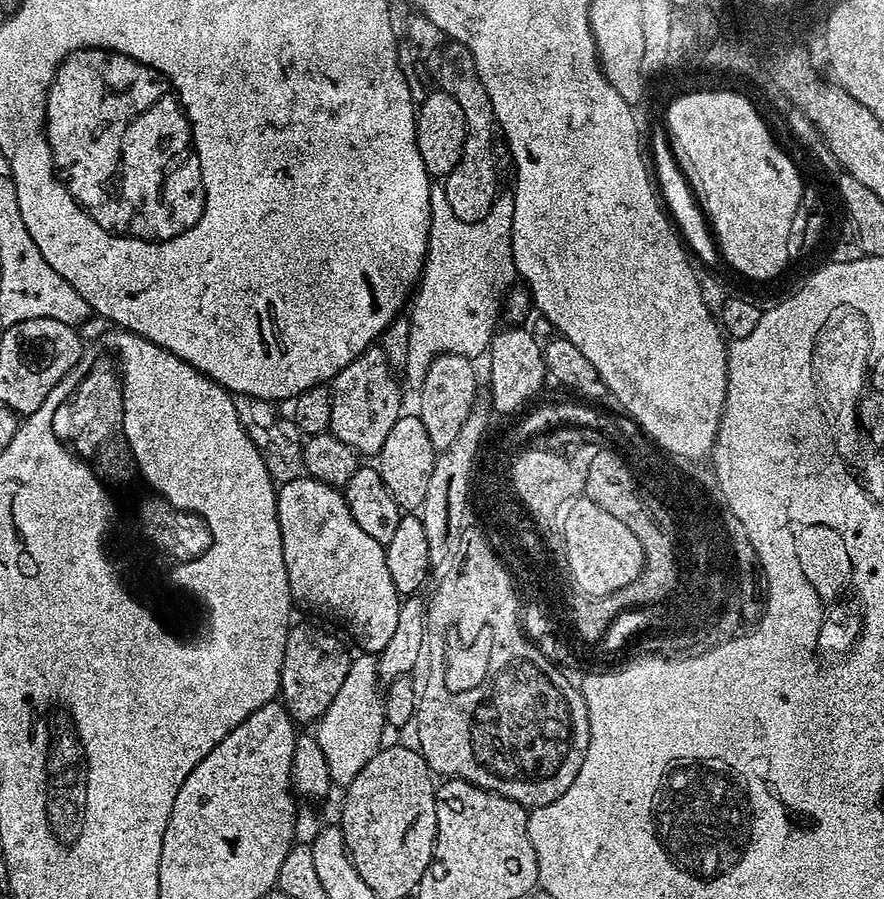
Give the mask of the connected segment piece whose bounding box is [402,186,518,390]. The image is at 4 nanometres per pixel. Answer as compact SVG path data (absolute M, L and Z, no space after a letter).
M434 186L430 190L430 230L428 231L428 249L426 250L426 258L424 259L424 269L420 271L420 279L418 281L418 287L415 289L414 295L410 300L410 309L412 308L412 312L410 312L410 338L409 338L409 350L407 351L407 361L404 370L402 371L403 379L406 381L408 379L408 384L412 387L412 390L419 390L422 386L422 382L426 378L426 370L430 370L430 366L434 361L440 356L449 356L450 354L458 354L459 356L465 356L467 360L475 361L477 359L476 356L483 357L485 353L487 353L488 348L492 344L492 337L496 335L498 331L498 323L496 324L496 319L501 319L502 316L502 305L505 303L505 297L508 295L510 289L517 283L518 277L516 275L516 267L514 266L514 258L512 257L512 227L514 226L514 198L511 194L500 194L497 195L496 201L492 203L490 206L490 214L486 214L486 218L482 218L478 222L462 222L459 218L456 217L454 213L450 210L450 202L446 202L446 198L444 197L443 187Z

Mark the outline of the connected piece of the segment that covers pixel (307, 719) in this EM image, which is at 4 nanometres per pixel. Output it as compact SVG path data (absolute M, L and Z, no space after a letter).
M296 623L289 627L278 696L297 725L311 725L319 720L326 706L334 702L334 694L338 694L343 680L346 679L346 670L350 670L351 661L352 656L344 649L343 642L338 637L331 636L326 629Z

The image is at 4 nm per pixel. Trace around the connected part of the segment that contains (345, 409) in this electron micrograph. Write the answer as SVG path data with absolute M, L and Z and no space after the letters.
M380 346L367 348L362 354L358 354L358 358L354 358L354 362L350 362L350 366L346 366L330 382L332 405L328 432L361 457L379 457L382 442L386 442L394 422L398 422L402 415L401 381L396 381L395 378L397 377L388 367L386 354Z

